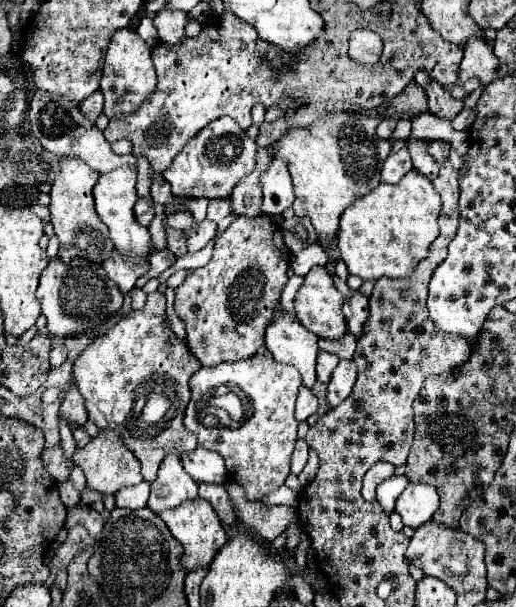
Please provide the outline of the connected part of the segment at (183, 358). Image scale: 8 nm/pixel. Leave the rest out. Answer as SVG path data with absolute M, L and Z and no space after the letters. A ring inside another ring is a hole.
M158 291L150 293L144 309L124 315L116 327L94 339L74 363L74 383L86 401L88 419L100 431L118 429L126 447L142 463L142 477L148 483L156 479L158 467L166 455L184 455L198 445L194 435L184 431L182 415L190 399L188 379L200 367L200 361L188 351L176 333L166 327L164 309L166 297ZM152 393L168 397L174 409L172 427L166 427L160 437L148 437L146 427L150 429L150 425L142 421L142 409Z

